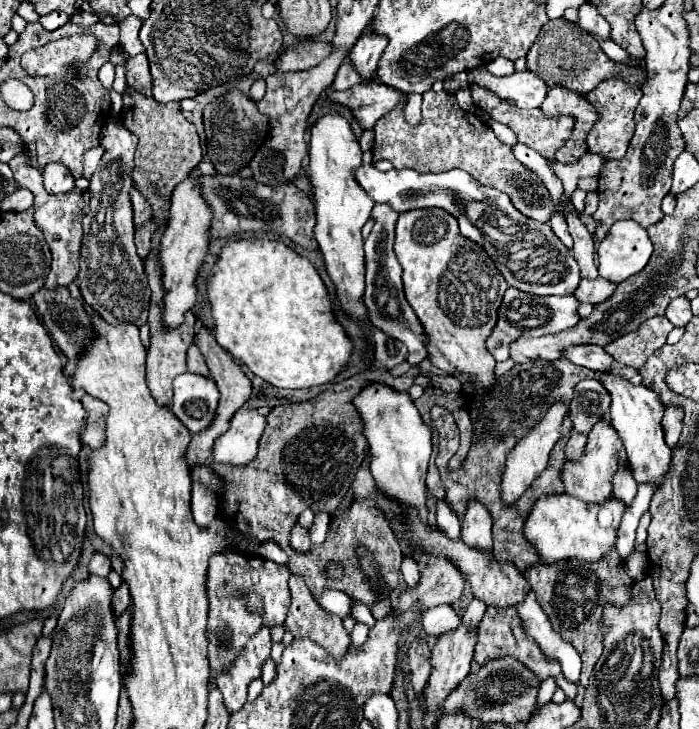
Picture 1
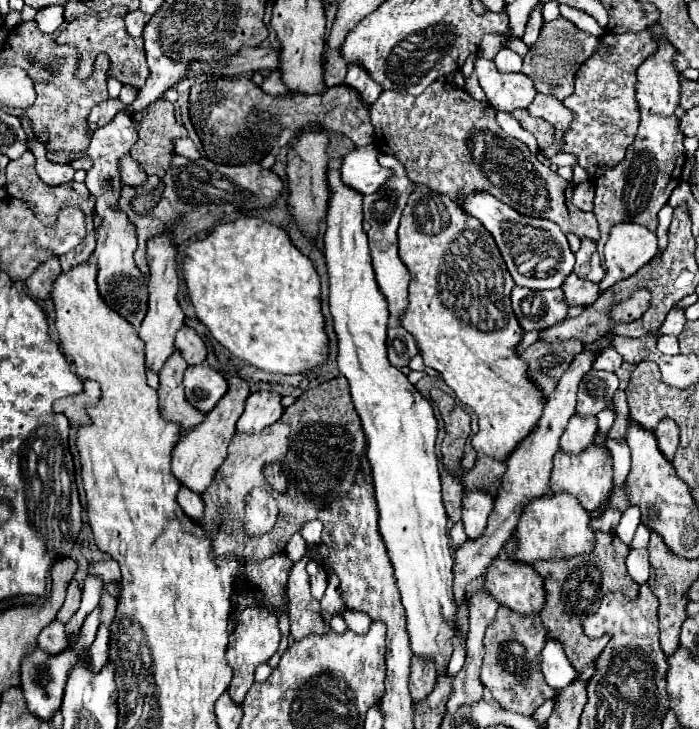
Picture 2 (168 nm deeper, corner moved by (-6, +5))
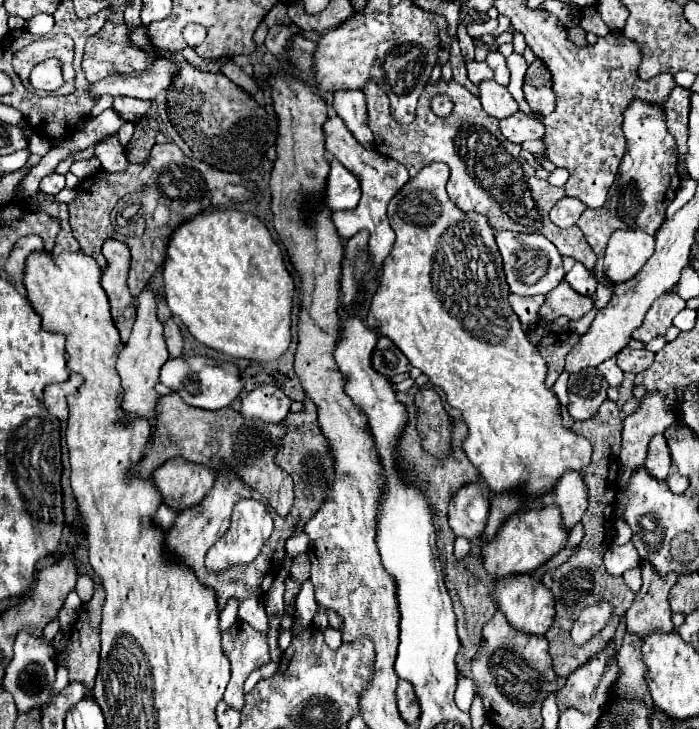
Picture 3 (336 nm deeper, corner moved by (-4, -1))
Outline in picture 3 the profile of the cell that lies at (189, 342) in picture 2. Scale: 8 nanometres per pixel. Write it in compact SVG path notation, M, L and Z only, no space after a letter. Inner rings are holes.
M172 318L164 320L164 340L166 340L166 346L168 346L168 352L170 356L182 356L182 334L180 334L180 328L176 326L176 322L172 322Z

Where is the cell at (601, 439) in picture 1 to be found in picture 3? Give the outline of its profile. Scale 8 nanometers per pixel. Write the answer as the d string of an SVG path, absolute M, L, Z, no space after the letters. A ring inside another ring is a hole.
M576 472L564 474L560 484L556 484L556 488L542 498L542 504L558 506L562 512L562 528L570 532L582 520L582 514L588 506L582 474Z

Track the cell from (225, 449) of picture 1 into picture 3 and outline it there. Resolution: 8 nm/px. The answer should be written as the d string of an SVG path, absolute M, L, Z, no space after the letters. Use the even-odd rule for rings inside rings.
M258 386L242 398L240 412L246 418L260 418L264 422L282 422L290 412L292 400L276 386Z

